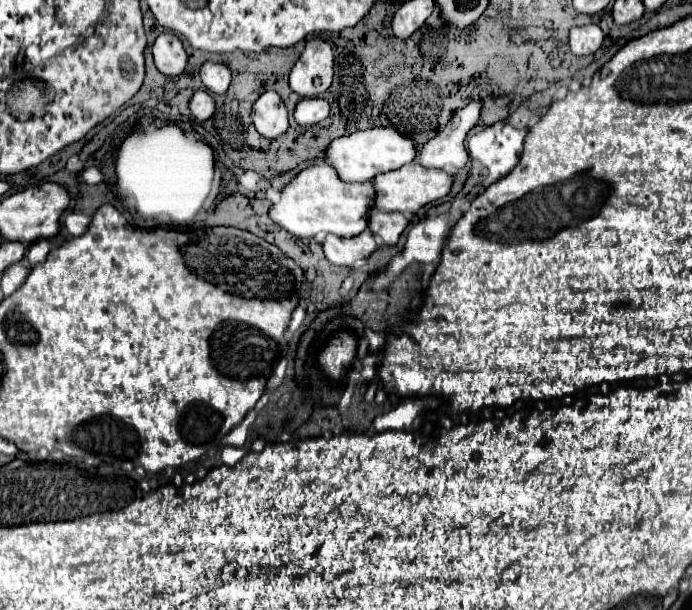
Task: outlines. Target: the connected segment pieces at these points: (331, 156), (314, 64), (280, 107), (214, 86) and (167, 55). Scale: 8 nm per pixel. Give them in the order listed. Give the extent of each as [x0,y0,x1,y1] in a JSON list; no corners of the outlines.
[[325,128,417,182],[289,40,333,98],[253,92,289,138],[199,62,231,94],[153,32,187,76]]

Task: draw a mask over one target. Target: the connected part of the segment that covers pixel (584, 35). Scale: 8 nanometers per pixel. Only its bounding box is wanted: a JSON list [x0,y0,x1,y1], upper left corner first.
[569,24,603,56]

